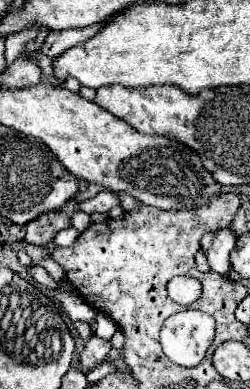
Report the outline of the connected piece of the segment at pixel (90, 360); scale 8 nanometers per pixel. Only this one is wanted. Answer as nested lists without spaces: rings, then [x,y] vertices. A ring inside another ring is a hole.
[[[93,334],[91,340],[87,342],[85,350],[81,352],[83,370],[91,370],[91,368],[95,368],[97,364],[101,364],[101,362],[107,358],[109,350],[111,350],[111,340],[103,340],[103,338],[99,338],[97,334]]]

